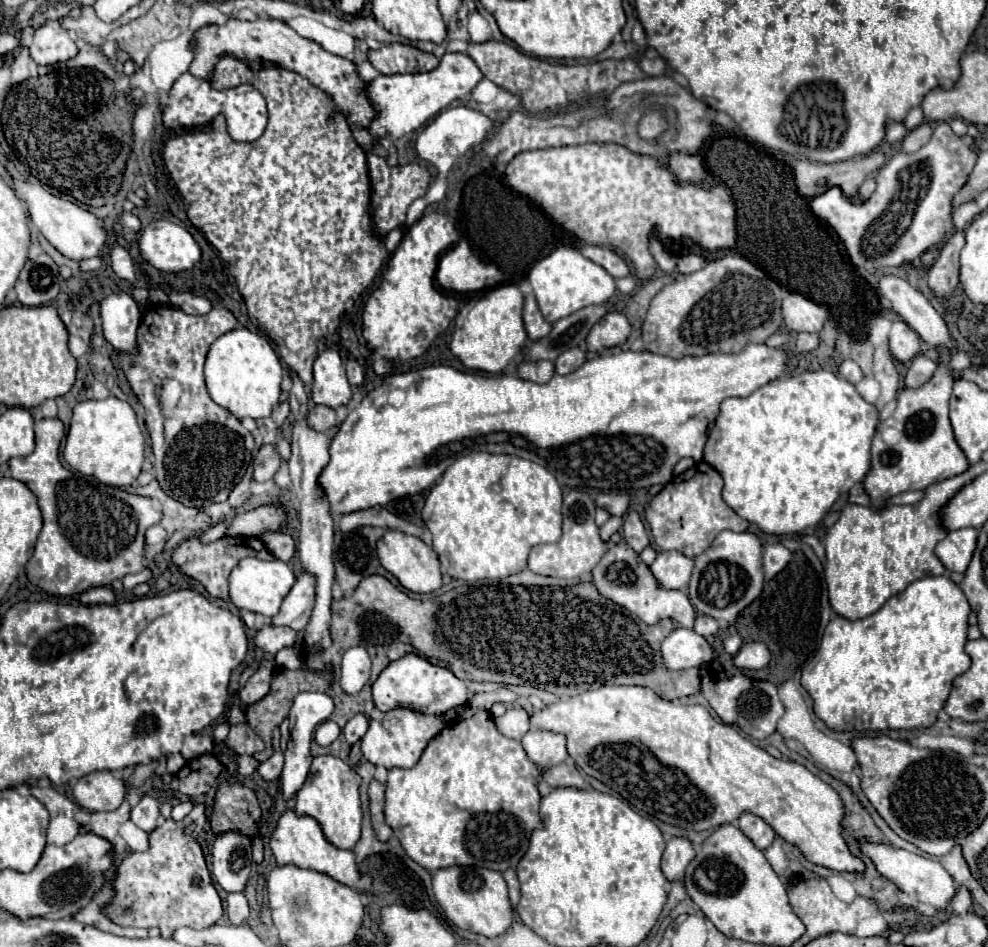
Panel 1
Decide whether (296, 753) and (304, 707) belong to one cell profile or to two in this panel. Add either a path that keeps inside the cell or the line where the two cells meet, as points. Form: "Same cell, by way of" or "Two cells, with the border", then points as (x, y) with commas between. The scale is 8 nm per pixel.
Same cell, by way of (303, 730)

